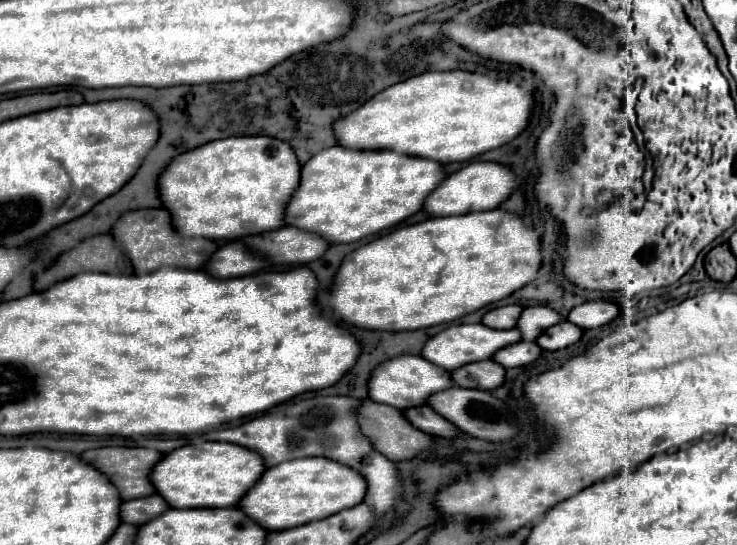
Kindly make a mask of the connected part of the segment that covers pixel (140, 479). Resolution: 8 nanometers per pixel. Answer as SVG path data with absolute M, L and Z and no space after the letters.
M115 446L115 448L97 448L97 450L87 450L81 454L81 458L89 464L93 464L99 472L103 472L119 490L119 496L123 500L133 500L133 498L143 498L155 492L151 484L151 470L153 466L163 458L161 452L151 450L151 448L125 448L125 446Z

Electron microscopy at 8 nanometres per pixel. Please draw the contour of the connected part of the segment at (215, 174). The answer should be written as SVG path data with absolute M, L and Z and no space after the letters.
M237 136L237 138L229 138L233 142L209 142L205 146L199 146L191 152L185 152L181 156L177 156L161 174L159 178L159 194L163 200L163 206L171 212L173 218L173 226L181 236L197 236L197 238L211 238L211 240L239 240L245 236L257 236L263 232L271 232L277 230L279 226L285 226L285 204L289 204L289 196L293 196L293 188L297 188L297 180L301 180L299 172L301 172L301 164L297 160L297 154L293 152L293 148L287 142L281 142L277 138L267 138L267 136Z

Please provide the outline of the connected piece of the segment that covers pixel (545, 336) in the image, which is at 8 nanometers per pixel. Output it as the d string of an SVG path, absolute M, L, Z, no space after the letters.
M567 320L561 322L561 324L555 324L551 328L547 328L539 338L537 338L537 344L543 348L543 350L561 350L561 348L567 348L571 344L575 344L579 338L581 338L583 330L577 328L575 324L569 324Z

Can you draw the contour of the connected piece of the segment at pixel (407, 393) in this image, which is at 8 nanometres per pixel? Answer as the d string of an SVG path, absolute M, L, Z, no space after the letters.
M405 354L405 356L393 358L393 360L387 360L373 370L371 380L369 380L369 398L373 402L381 402L381 404L395 406L399 410L407 410L407 408L417 408L417 406L427 404L431 394L443 392L453 386L455 384L451 380L451 374L445 368L431 364L423 356Z

